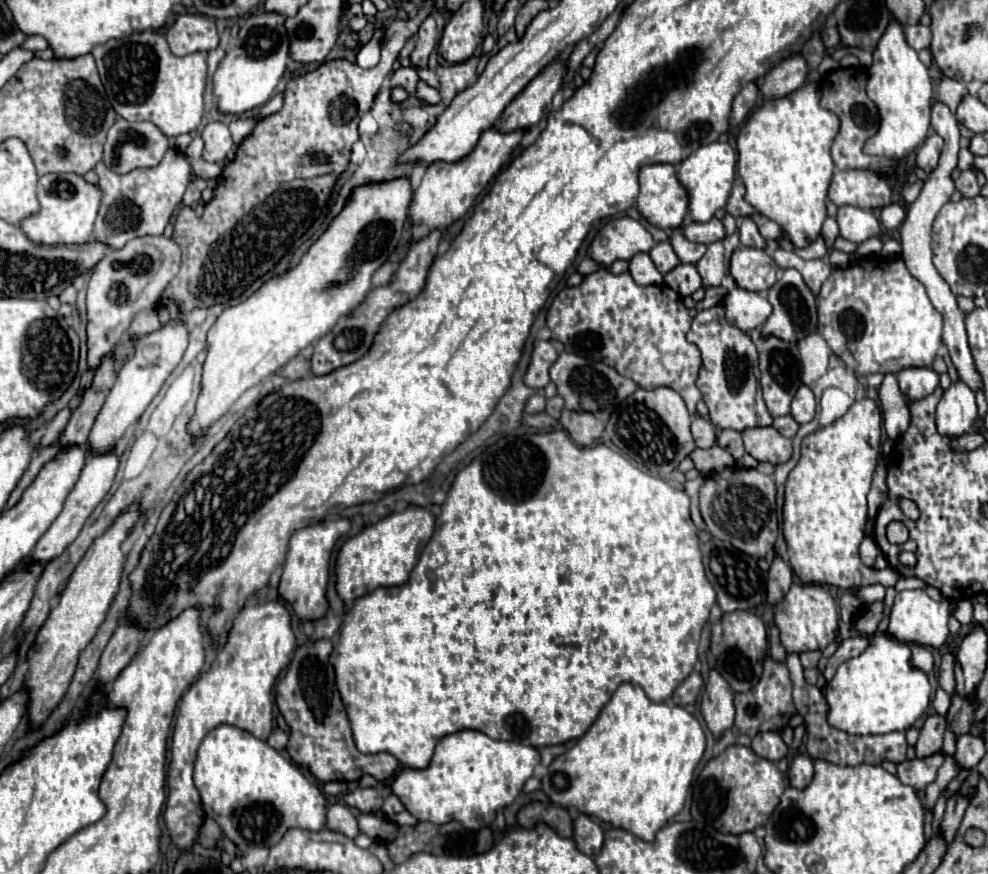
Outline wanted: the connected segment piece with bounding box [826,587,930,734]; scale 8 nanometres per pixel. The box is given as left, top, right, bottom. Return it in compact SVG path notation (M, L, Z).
M894 587L887 588L883 619L868 648L860 656L840 664L834 678L828 682L828 722L842 732L888 734L896 730L908 730L930 704L928 676L910 666L910 648L906 644L896 644L886 635L896 594Z

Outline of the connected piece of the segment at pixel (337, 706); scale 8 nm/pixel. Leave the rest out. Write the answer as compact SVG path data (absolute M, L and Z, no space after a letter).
M316 640L300 646L292 656L286 676L276 686L276 706L290 726L290 742L286 750L296 764L308 766L320 782L352 782L364 774L370 774L376 780L386 780L398 772L400 764L392 754L362 754L354 746L346 710L334 682L334 668L328 660L330 652L330 640Z

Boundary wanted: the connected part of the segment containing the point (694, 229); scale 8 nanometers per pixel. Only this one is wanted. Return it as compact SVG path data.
M712 218L710 222L704 222L704 224L692 222L690 226L684 228L684 236L690 242L712 244L712 242L718 242L718 240L726 238L726 228L724 228L724 224L718 218Z

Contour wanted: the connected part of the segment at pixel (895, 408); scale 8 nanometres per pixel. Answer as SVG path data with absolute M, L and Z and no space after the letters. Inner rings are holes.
M888 374L884 378L878 394L880 394L880 402L882 402L886 434L890 440L896 440L906 432L906 428L910 424L910 412L906 406L906 398L898 390L896 378L892 374Z

